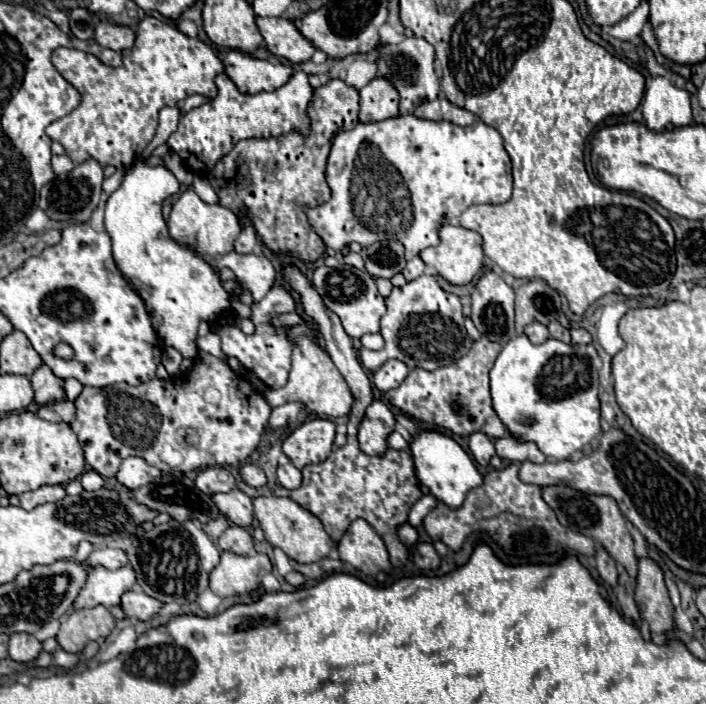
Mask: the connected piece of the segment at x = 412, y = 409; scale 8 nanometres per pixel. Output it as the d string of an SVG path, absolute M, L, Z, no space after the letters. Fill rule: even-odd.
M482 335L478 341L472 343L470 351L464 357L460 357L452 365L446 365L444 369L436 369L432 373L424 369L412 369L412 373L404 379L404 383L398 385L396 389L390 389L386 397L398 411L414 419L426 421L430 425L436 425L440 429L448 429L454 435L468 437L476 431L482 431L494 439L504 437L508 429L504 427L504 423L500 421L500 417L492 407L490 379L488 379L488 371L492 369L500 349L502 347L498 343Z

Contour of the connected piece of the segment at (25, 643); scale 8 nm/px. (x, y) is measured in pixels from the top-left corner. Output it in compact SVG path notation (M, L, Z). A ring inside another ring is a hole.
M14 633L14 635L10 635L8 649L10 649L10 657L14 661L28 663L38 657L38 653L42 651L42 645L38 639L34 639L28 633Z

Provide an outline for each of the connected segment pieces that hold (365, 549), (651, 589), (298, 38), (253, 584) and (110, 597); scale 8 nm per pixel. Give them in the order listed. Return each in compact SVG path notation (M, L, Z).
M364 519L352 521L348 531L338 541L336 549L344 563L354 565L354 569L366 575L376 575L378 571L390 567L382 539Z
M642 557L638 561L634 599L642 619L650 625L652 633L662 633L674 627L672 603L664 585L662 569L650 557Z
M258 17L256 25L266 41L266 47L278 55L288 59L290 63L304 63L312 57L316 47L310 39L306 39L298 27L284 17Z
M222 551L220 563L210 573L210 589L218 597L248 593L260 587L264 557Z
M124 565L120 569L94 569L86 581L86 587L80 591L80 597L76 599L76 607L96 607L96 605L118 605L120 595L124 591L130 591L136 585L136 577L132 573L130 565Z

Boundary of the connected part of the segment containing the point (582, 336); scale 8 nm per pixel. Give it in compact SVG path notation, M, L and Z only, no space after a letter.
M572 327L570 333L572 333L572 343L580 343L580 345L592 343L592 335L584 327Z

